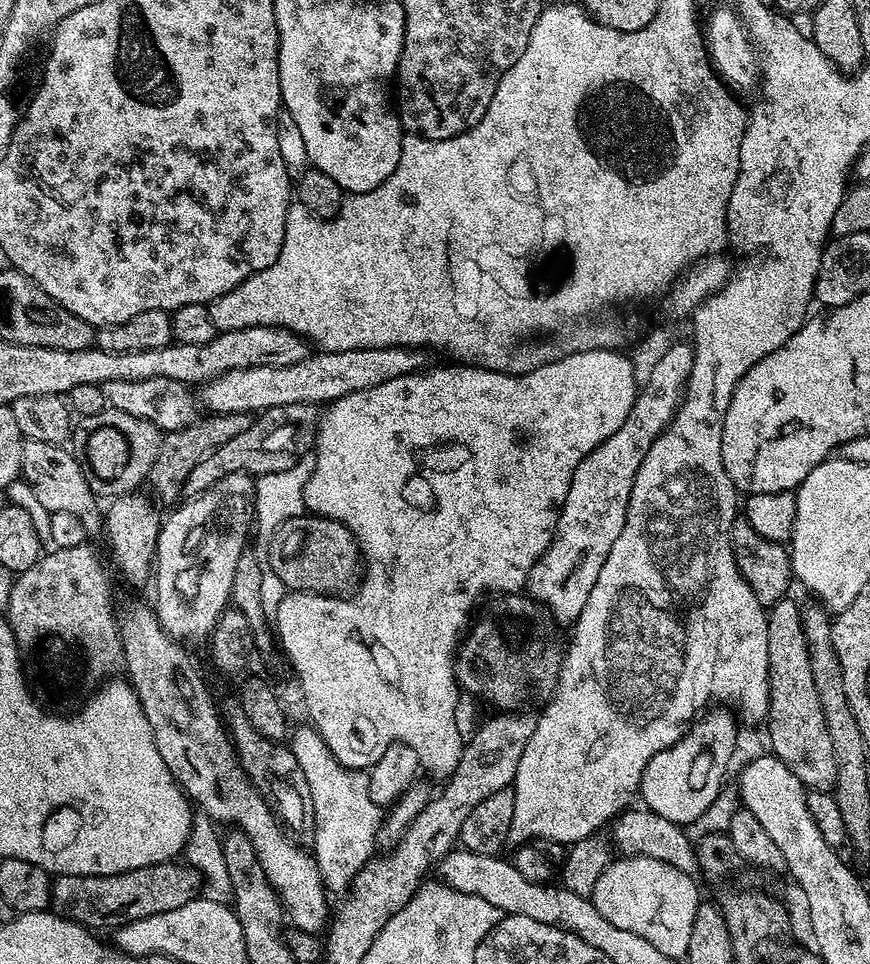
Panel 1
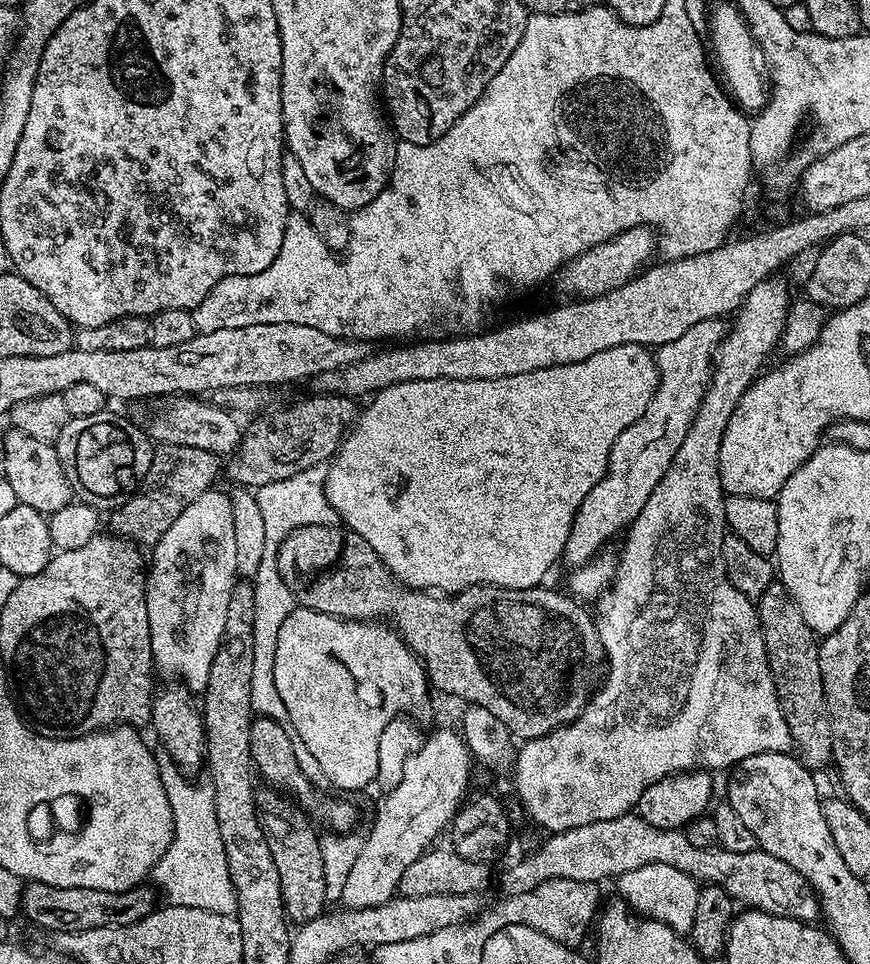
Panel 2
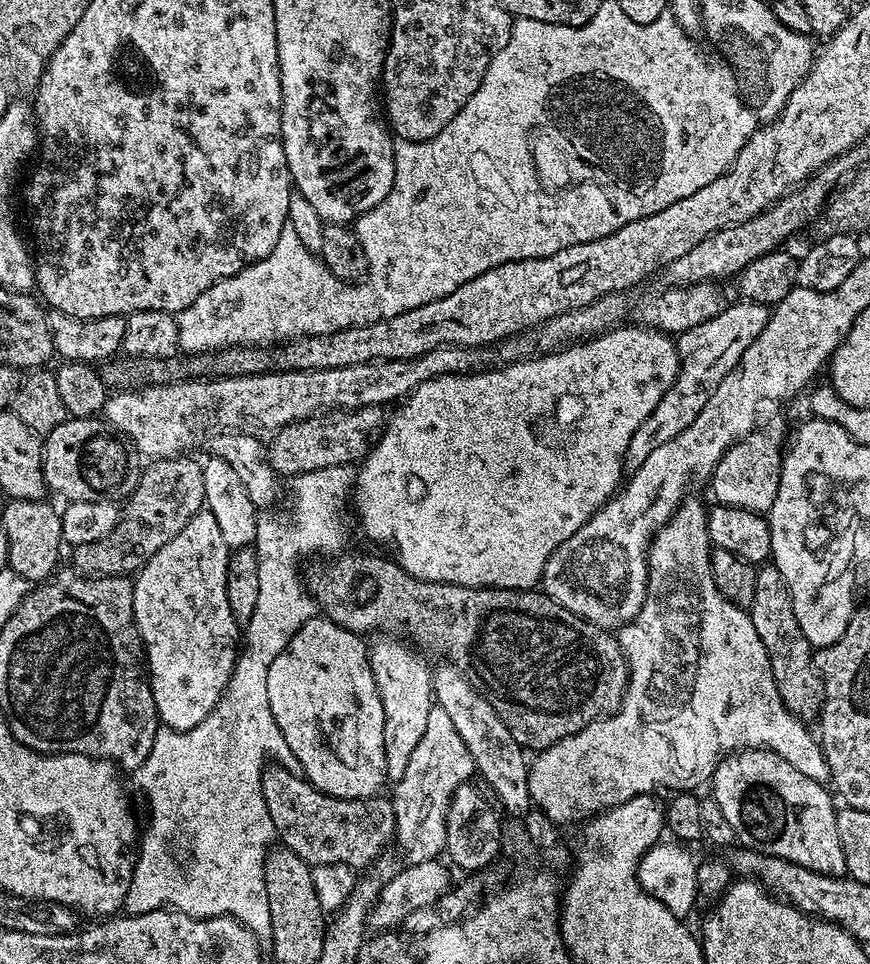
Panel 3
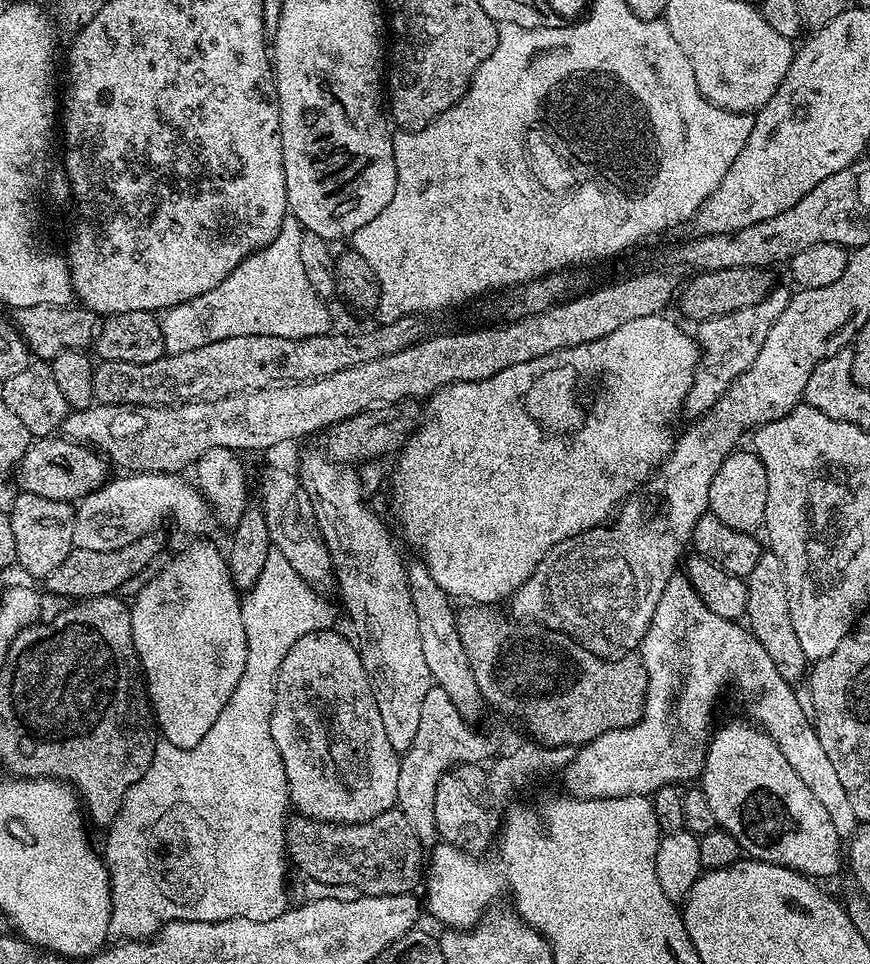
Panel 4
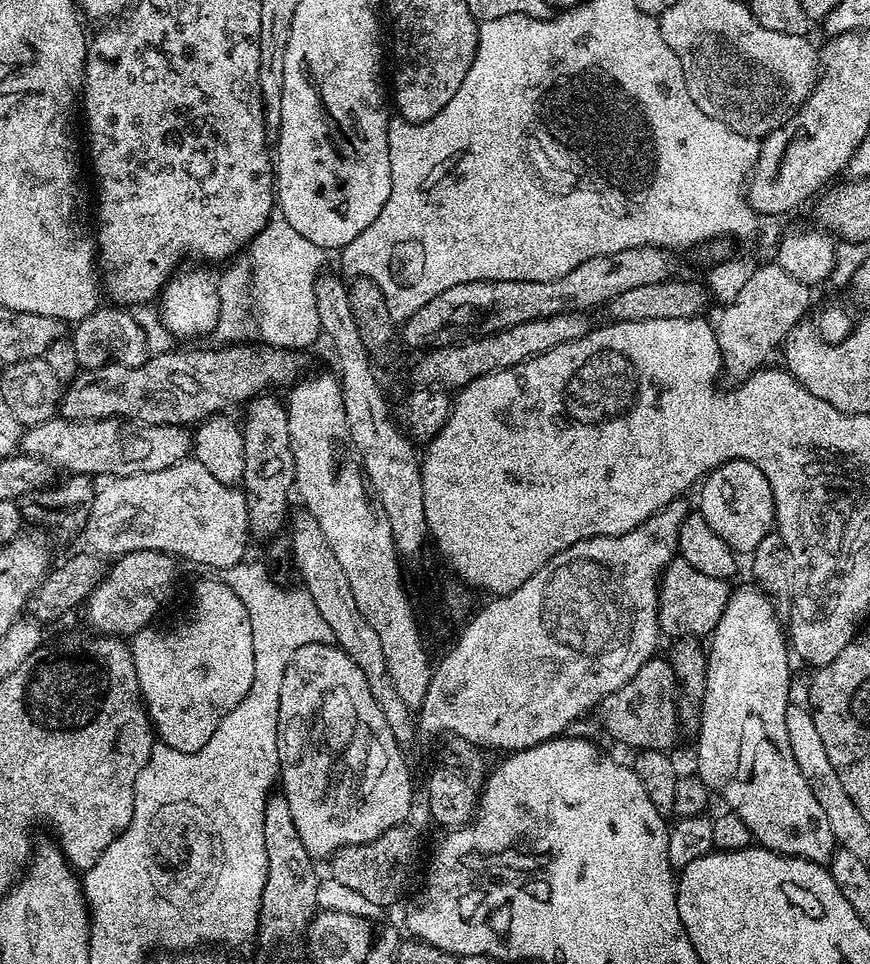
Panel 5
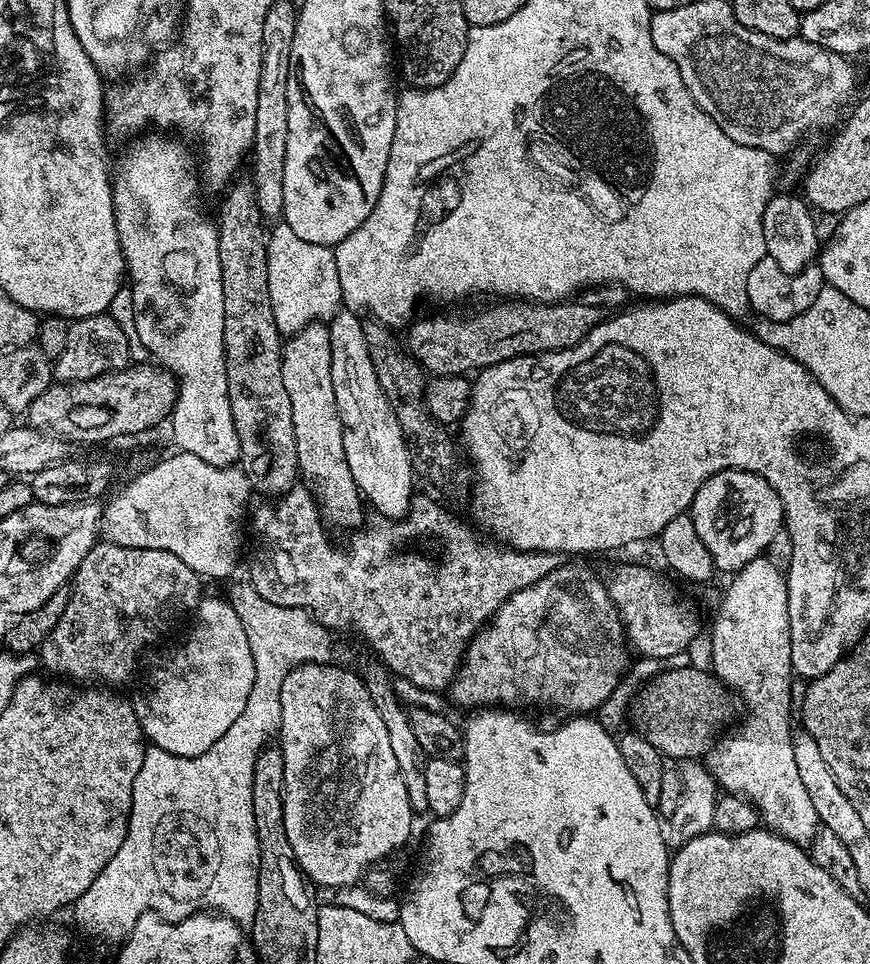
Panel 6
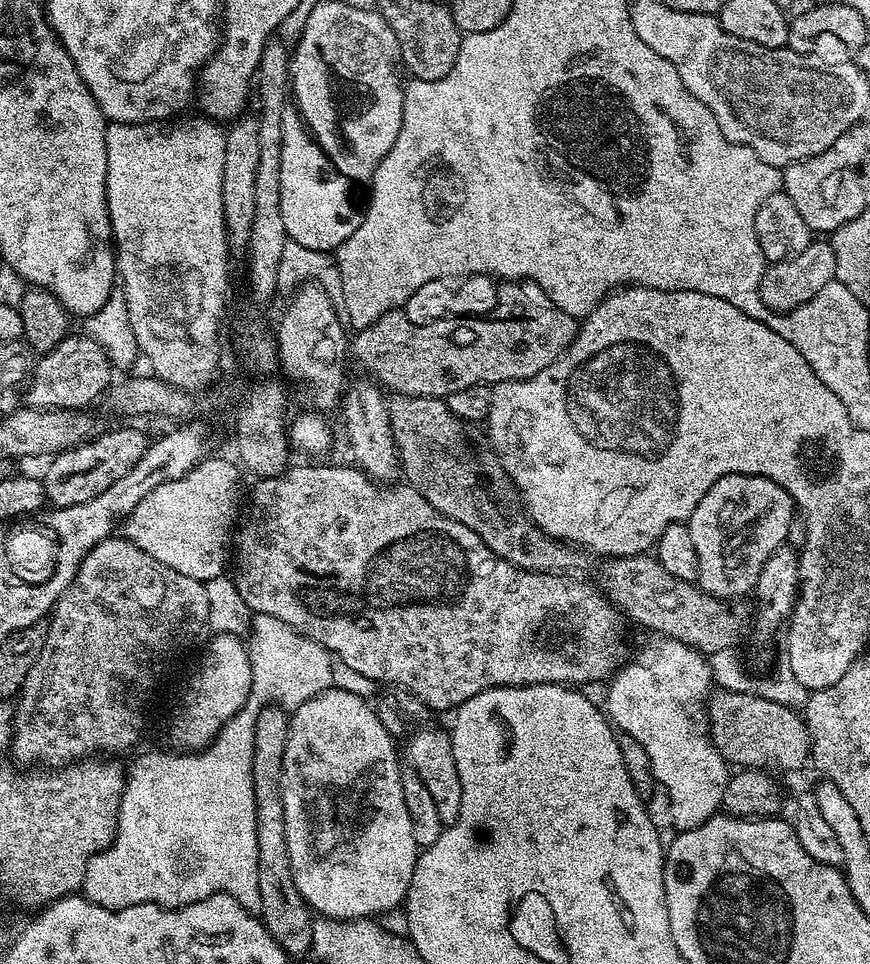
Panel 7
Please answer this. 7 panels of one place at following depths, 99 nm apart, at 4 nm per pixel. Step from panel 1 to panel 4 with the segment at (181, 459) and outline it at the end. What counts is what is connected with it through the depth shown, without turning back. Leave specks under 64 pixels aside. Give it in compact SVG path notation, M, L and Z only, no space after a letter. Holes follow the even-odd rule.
M159 535L143 536L130 546L122 546L118 550L82 550L73 548L72 552L62 561L62 566L54 570L46 578L48 588L56 596L73 596L73 601L89 600L95 596L110 596L119 593L123 584L128 584L139 572L147 573L152 559L160 552Z

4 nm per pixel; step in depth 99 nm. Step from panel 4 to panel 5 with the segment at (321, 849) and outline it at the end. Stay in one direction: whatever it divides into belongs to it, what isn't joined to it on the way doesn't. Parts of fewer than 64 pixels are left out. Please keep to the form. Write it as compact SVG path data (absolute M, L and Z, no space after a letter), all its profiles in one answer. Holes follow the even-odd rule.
M406 824L392 827L369 843L340 848L328 862L331 879L347 886L350 890L359 892L364 899L383 910L398 903L416 878L419 879L424 862L422 842L417 832L408 827L409 825Z

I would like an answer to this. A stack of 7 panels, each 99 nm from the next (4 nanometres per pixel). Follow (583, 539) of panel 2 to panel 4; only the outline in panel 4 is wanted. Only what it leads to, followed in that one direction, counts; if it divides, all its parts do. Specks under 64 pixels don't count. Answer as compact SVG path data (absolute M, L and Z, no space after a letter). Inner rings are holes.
M773 287L768 296L752 308L734 310L725 316L713 316L702 321L694 332L694 339L700 345L700 360L696 363L696 373L692 379L690 390L684 399L683 415L699 418L709 412L722 398L722 394L744 373L758 358L758 350L762 350L762 342L766 342L766 334L770 334L770 326L786 310L792 292L789 289Z

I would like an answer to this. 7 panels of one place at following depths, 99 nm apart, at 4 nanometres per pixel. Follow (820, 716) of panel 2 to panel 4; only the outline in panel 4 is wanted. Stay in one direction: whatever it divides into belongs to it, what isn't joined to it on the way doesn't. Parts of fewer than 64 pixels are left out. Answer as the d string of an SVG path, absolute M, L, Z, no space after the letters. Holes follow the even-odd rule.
M771 550L761 551L754 570L746 577L748 597L746 598L746 624L758 642L762 642L762 650L770 654L770 662L782 678L796 682L809 671L810 661L798 642L798 634L794 630L794 621L790 619L790 594L786 590L786 574L782 566L782 558Z

